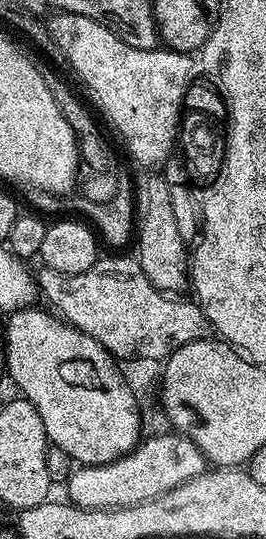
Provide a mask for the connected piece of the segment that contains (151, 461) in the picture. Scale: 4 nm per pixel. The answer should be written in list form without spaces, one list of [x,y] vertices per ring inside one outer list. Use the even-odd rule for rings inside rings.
[[[169,434],[143,438],[133,451],[111,463],[82,465],[71,471],[64,484],[64,490],[70,494],[67,495],[69,502],[88,509],[131,507],[149,499],[158,499],[207,470],[208,460],[193,441],[185,435]]]

